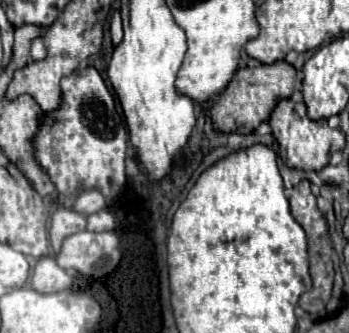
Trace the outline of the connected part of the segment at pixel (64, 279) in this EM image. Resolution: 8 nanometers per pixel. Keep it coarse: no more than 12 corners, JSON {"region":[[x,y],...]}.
{"region":[[53,255],[33,267],[31,287],[53,293],[71,287],[71,277]]}

